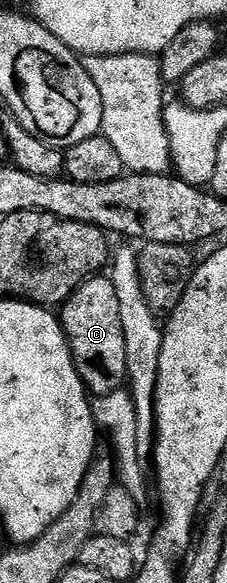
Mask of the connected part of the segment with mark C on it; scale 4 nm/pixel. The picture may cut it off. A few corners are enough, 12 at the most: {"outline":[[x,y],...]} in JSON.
{"outline":[[109,275],[60,308],[76,370],[97,398],[127,383]]}

